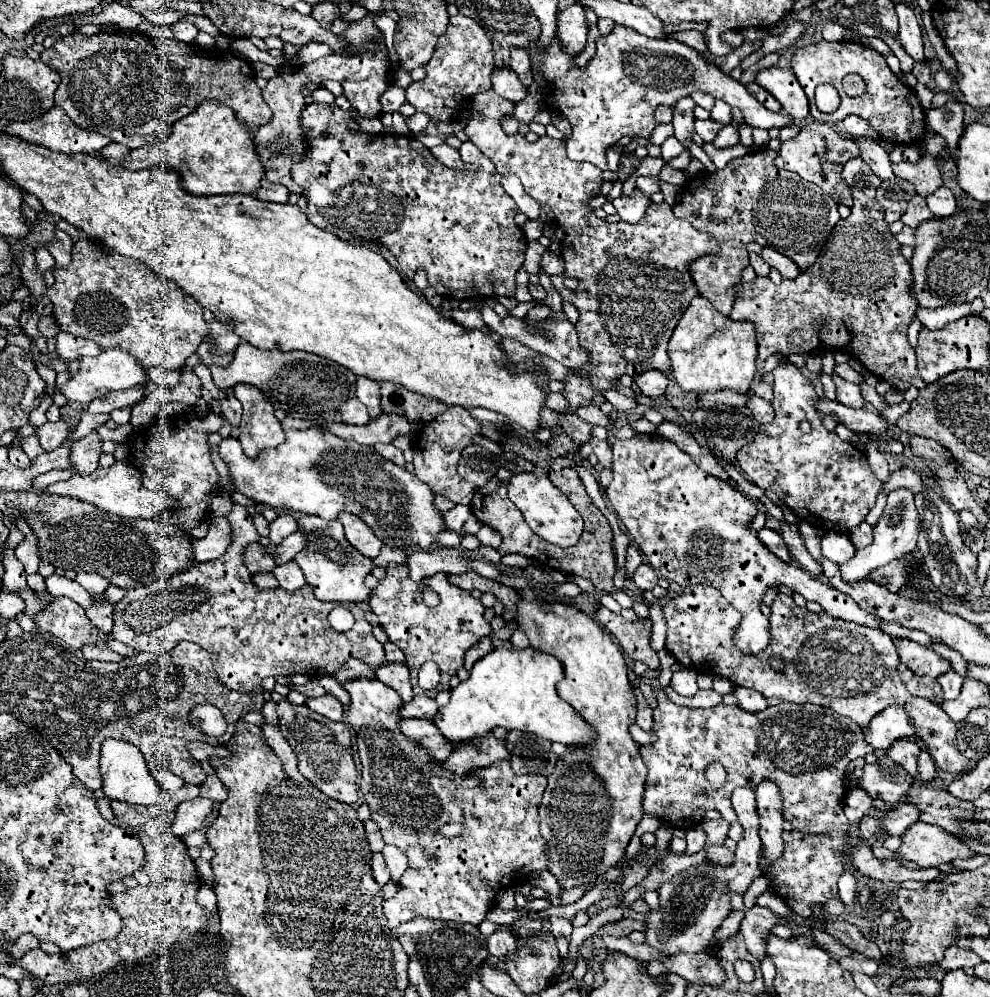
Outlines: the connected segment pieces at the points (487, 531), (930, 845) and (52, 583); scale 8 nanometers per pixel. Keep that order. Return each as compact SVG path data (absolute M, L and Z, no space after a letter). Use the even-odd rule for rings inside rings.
M485 524L479 528L479 532L477 532L475 536L479 538L479 542L481 542L481 544L493 546L493 548L497 548L497 546L501 544L501 536L499 536L493 528L489 528L489 526L485 526Z
M913 824L903 834L903 846L897 850L901 858L917 862L921 868L949 864L957 858L973 858L971 852L957 836L929 836L923 824Z
M53 574L53 576L45 578L45 586L47 586L47 592L49 594L53 594L53 596L67 596L67 598L75 600L77 604L81 604L83 608L91 606L91 602L93 602L91 594L83 592L81 586L75 580L69 580L67 576Z

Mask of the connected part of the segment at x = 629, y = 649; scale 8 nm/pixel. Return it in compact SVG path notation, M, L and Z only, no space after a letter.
M599 606L595 616L607 628L607 632L617 640L621 650L631 660L641 660L651 670L659 668L657 652L653 652L649 646L649 638L651 638L651 622L649 620L647 620L647 624L627 622L619 614L613 614L611 610L607 610L605 606Z

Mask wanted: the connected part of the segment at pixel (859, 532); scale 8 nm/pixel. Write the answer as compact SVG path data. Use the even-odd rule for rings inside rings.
M863 520L857 528L853 528L853 530L849 532L849 538L851 538L851 542L855 544L857 550L859 550L859 548L865 548L865 546L871 544L871 540L873 540L873 526Z

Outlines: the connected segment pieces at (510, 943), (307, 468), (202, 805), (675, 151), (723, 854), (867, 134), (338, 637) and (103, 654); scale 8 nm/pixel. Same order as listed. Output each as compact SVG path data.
M503 924L491 936L487 936L487 948L489 948L489 954L497 956L499 960L511 958L517 950L517 940L513 932L509 930L509 926Z
M303 428L303 430L285 430L285 442L277 448L261 450L257 458L245 456L237 438L227 436L219 444L211 446L213 452L227 464L235 490L245 494L247 498L267 504L279 510L291 510L299 514L313 514L325 520L335 520L339 512L357 514L367 522L369 528L377 534L379 540L387 546L405 546L405 538L411 540L409 544L419 544L421 548L431 548L437 542L437 534L445 530L443 516L433 508L433 492L427 484L423 484L415 474L407 472L383 460L371 446L363 446L353 440L343 440L329 432L327 428Z
M193 798L179 804L173 822L173 834L177 838L183 838L185 834L199 830L211 810L213 810L213 802L207 798Z
M675 136L667 138L667 140L661 144L661 158L665 162L679 156L682 152L683 146L679 144L679 140L675 140Z
M709 846L707 848L707 858L711 858L719 866L729 866L735 858L733 852L729 852L725 846Z
M847 116L847 118L843 120L843 126L845 126L845 130L847 130L853 138L867 138L867 140L879 142L879 134L877 134L873 127L867 124L867 120L863 120L863 118L859 118L859 116Z
M235 504L227 518L231 520L235 528L235 540L231 542L227 556L195 564L187 572L169 576L167 580L157 580L141 588L127 590L125 598L119 604L115 604L115 618L127 616L127 622L115 620L115 626L113 626L115 640L121 640L127 646L133 646L139 652L153 652L153 654L171 652L171 648L175 648L179 640L195 642L211 654L217 678L227 688L237 690L237 692L251 692L267 676L291 676L293 672L301 672L307 676L333 676L349 658L359 658L367 662L371 668L377 668L383 664L383 644L375 640L371 632L373 626L367 622L365 612L357 608L357 604L339 604L339 606L345 606L355 616L355 626L339 634L331 628L327 620L329 612L337 604L323 604L315 600L309 584L305 584L303 588L295 592L289 592L283 588L273 588L273 590L257 588L251 580L251 572L247 570L243 562L243 554L249 542L259 542L261 536L257 534L245 506Z
M101 644L83 646L81 650L83 650L85 660L103 660L103 662L119 662L119 660L123 660L121 654L113 652L113 650L107 648L107 646L101 646Z

